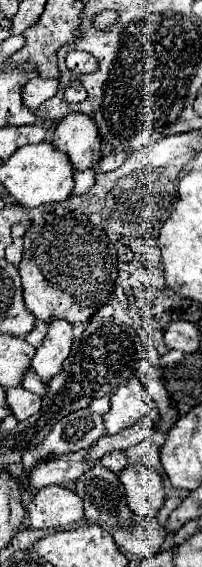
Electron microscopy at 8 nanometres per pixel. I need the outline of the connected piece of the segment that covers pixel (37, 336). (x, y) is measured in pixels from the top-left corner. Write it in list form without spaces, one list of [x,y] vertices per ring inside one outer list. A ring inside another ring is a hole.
[[[36,324],[36,328],[30,332],[30,334],[26,334],[26,342],[28,344],[32,344],[32,346],[40,346],[42,344],[42,340],[44,340],[44,334],[46,334],[46,324]]]

